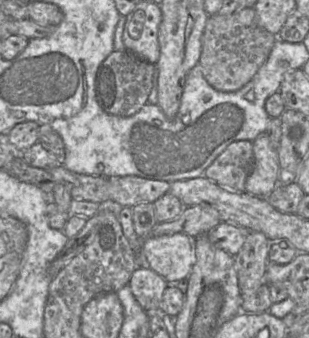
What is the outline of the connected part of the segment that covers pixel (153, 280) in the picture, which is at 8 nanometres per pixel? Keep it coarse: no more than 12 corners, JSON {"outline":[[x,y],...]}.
{"outline":[[148,266],[128,286],[148,313],[159,312],[169,283]]}

